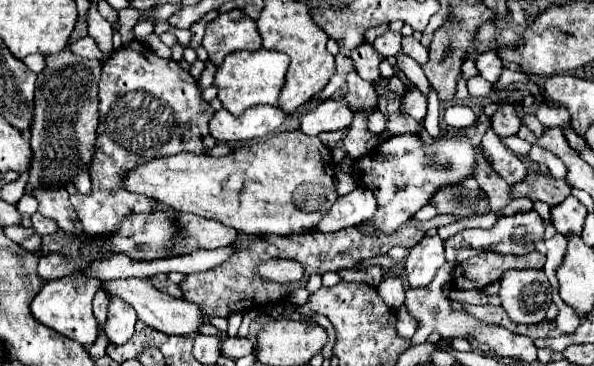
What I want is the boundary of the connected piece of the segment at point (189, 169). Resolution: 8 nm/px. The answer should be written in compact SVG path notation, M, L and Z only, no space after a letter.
M298 131L240 145L224 157L178 153L154 159L126 171L122 185L126 191L156 199L174 211L216 219L246 235L300 233L316 225L338 199L332 187L330 149L318 137L306 137Z

